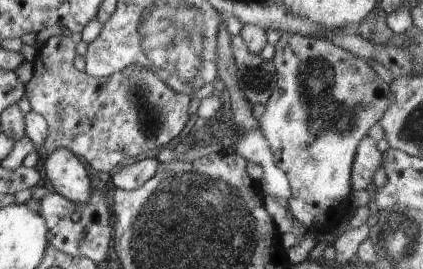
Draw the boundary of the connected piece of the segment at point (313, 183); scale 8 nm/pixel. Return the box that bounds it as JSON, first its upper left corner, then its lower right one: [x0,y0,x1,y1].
[259,33,392,231]

